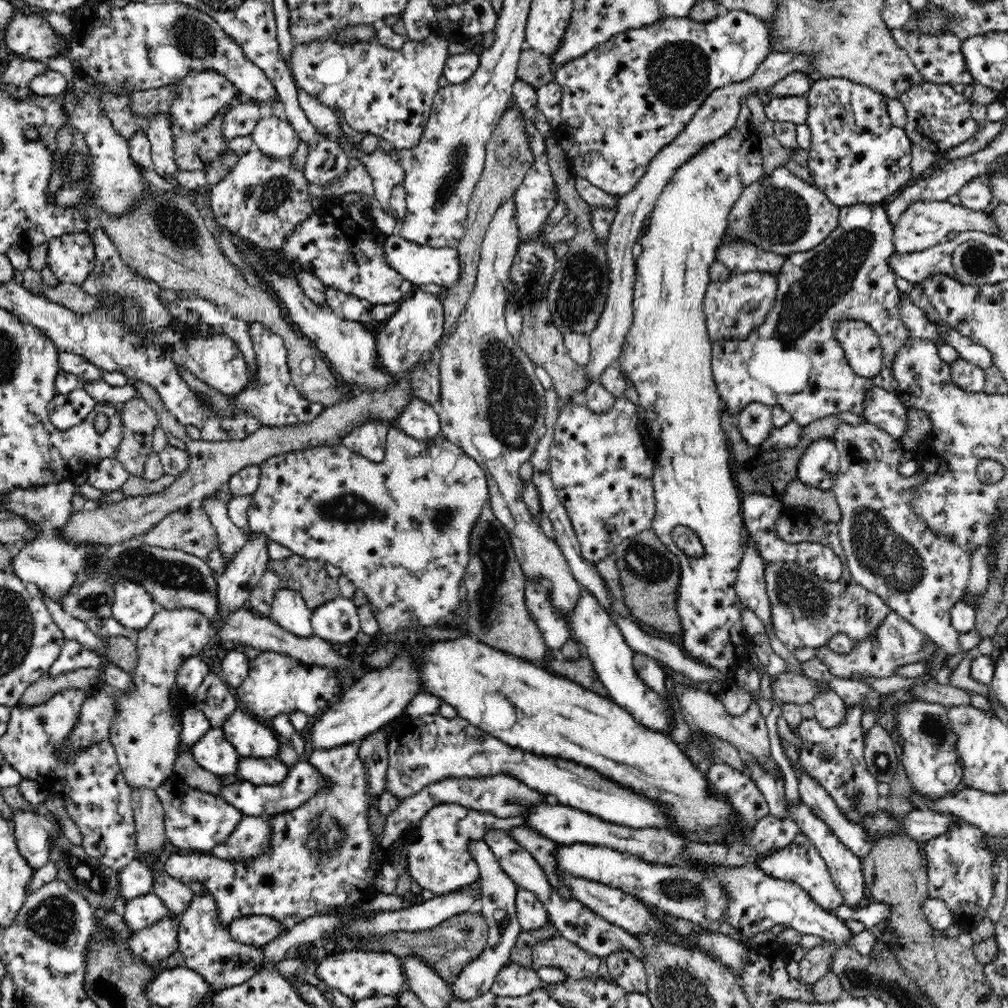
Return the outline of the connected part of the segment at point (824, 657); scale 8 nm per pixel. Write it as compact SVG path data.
M890 611L882 624L876 628L876 644L870 642L870 638L862 640L855 650L847 655L838 654L826 645L816 649L817 659L825 664L829 671L838 678L850 679L852 674L863 674L874 676L874 678L888 678L896 675L896 668L906 666L910 663L931 661L934 655L942 657L942 666L928 670L926 674L931 675L934 680L943 685L950 685L950 676L953 672L947 665L948 654L939 649L939 646L924 633L921 633L914 625L902 618L898 613Z

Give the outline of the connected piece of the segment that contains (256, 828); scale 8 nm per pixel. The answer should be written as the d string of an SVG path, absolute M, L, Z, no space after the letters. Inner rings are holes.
M244 815L228 835L210 854L220 859L243 861L261 855L271 843L271 824L268 816Z

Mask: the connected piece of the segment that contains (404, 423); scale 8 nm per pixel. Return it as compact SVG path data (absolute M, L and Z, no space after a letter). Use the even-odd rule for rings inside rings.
M412 396L412 402L397 419L400 431L420 441L429 440L441 435L441 423L437 407L424 402L421 398Z

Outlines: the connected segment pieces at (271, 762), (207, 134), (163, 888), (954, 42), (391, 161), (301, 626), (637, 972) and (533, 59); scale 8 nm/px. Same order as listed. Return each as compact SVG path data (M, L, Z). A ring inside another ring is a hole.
M240 757L237 762L236 780L246 780L258 786L278 784L289 771L287 765L274 757Z
M218 113L199 131L175 129L172 140L174 159L181 170L204 171L204 166L227 149L222 136L224 113Z
M165 871L155 876L151 892L162 900L168 911L178 916L189 910L195 896L187 884L172 878Z
M891 29L891 35L896 44L902 47L913 60L916 69L925 81L935 84L948 84L954 86L957 83L968 85L974 84L972 75L968 73L968 65L960 50L962 40L954 35L922 35L914 31L904 29Z
M378 147L373 153L361 158L362 153L356 149L353 156L368 170L369 180L372 180L375 198L382 210L392 214L390 208L390 191L397 184L403 184L404 169L397 161L397 151L386 152Z
M278 588L272 598L270 617L282 628L302 638L313 636L311 625L312 610L308 608L302 595L290 588Z
M618 950L614 954L608 954L605 959L608 971L626 992L639 992L648 994L648 976L644 964L635 954L627 950Z
M524 47L517 64L517 79L530 84L538 91L542 86L553 82L554 72L549 56Z

